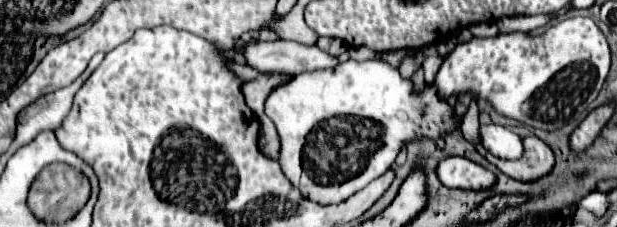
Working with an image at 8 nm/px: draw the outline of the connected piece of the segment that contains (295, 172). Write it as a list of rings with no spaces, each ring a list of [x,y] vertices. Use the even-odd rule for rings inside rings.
[[[365,60],[365,62],[339,62],[335,68],[301,72],[293,76],[287,84],[275,88],[265,100],[265,114],[273,120],[279,138],[279,166],[287,180],[315,204],[341,204],[371,180],[381,176],[395,162],[403,142],[413,140],[427,126],[425,138],[441,136],[457,126],[453,110],[447,102],[435,96],[435,88],[429,84],[419,96],[411,94],[411,82],[403,80],[399,70],[391,68],[383,60]]]

